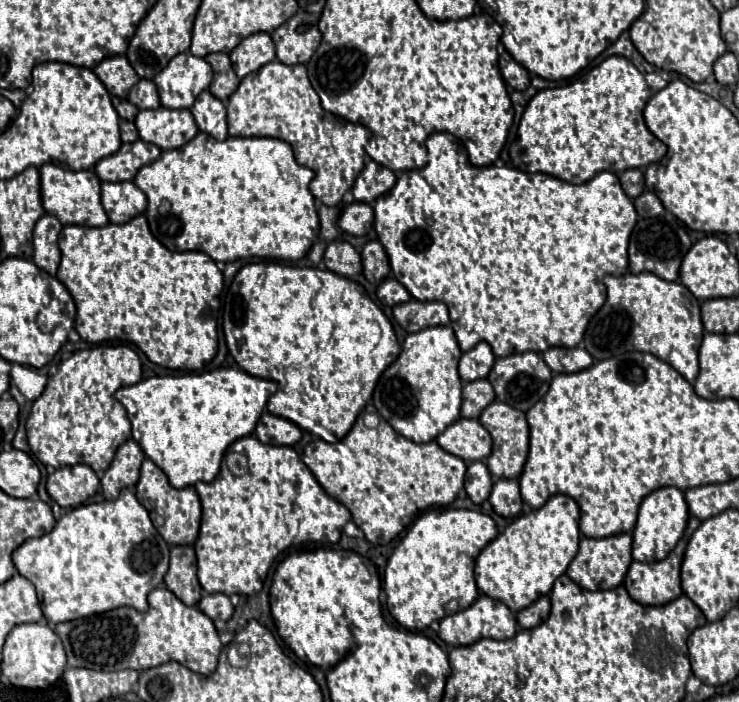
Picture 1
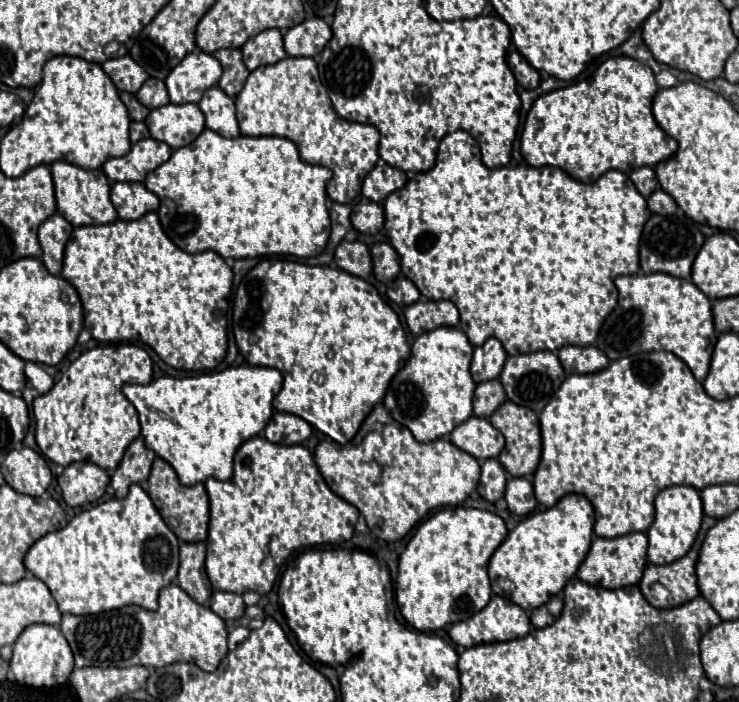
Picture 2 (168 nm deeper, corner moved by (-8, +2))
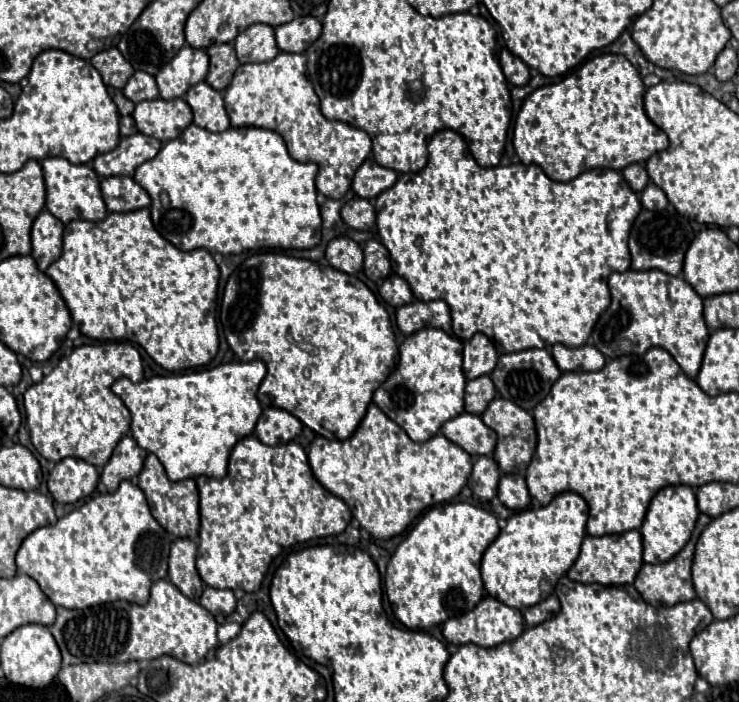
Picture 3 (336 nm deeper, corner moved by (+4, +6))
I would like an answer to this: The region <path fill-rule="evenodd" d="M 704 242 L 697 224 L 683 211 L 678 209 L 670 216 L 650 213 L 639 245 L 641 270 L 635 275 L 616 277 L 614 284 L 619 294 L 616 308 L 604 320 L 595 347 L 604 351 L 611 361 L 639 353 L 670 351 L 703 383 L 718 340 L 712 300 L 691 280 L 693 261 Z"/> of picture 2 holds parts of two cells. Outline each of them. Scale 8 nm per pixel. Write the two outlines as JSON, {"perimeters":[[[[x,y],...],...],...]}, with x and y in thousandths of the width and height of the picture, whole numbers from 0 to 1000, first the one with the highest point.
{"perimeters":[[[[916,299],[911,306],[899,308],[878,305],[871,321],[865,349],[865,376],[867,387],[904,389],[920,397],[935,399],[935,385],[942,362],[954,345],[954,338],[946,329],[939,313],[934,312],[924,301]]],[[[865,386],[859,392],[836,393],[831,400],[836,412],[834,439],[824,446],[805,486],[805,494],[817,500],[827,514],[844,507],[862,507],[881,500],[907,500],[931,520],[946,546],[958,534],[963,503],[972,484],[963,447],[963,427],[942,410],[936,399],[920,397],[904,389],[878,389]]]]}

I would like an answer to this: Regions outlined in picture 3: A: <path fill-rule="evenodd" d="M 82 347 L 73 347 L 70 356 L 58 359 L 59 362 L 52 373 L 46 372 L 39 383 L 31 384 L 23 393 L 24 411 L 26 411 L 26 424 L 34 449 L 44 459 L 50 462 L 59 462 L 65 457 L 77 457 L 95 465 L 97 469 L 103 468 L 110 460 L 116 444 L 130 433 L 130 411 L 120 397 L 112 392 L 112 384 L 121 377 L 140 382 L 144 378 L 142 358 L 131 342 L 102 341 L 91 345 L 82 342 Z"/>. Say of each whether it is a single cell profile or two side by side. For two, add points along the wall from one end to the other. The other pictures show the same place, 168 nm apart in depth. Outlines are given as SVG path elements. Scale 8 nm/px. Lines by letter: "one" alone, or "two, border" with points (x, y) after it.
A: one

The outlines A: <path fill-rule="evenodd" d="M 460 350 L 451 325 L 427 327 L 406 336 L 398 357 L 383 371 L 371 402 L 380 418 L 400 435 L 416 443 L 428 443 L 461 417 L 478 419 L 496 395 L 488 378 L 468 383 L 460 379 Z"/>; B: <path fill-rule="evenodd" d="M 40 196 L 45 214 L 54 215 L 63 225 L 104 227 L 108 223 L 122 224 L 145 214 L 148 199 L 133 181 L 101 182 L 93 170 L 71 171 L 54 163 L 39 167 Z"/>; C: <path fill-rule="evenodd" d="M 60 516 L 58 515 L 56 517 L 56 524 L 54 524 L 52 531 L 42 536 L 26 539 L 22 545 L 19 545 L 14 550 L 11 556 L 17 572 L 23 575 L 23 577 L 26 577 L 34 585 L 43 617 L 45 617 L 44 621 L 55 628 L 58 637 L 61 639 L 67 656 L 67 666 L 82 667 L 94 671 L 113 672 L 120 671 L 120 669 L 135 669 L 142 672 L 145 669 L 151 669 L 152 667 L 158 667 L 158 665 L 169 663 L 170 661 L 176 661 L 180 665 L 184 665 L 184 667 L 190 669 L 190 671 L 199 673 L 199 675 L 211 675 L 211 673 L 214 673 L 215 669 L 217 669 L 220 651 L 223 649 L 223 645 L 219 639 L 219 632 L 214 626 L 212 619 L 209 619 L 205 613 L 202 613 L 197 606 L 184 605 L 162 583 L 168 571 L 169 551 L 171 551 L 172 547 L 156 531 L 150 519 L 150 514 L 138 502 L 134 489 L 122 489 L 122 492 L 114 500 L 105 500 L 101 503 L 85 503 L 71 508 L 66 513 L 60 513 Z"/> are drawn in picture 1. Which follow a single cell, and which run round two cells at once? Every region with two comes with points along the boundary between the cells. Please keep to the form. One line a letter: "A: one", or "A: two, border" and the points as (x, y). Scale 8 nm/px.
A: two, border (464, 383), (461, 388), (461, 416)
B: two, border (101, 182), (100, 202), (109, 222)
C: two, border (161, 583), (148, 594), (146, 610), (117, 606), (57, 622), (53, 626)

